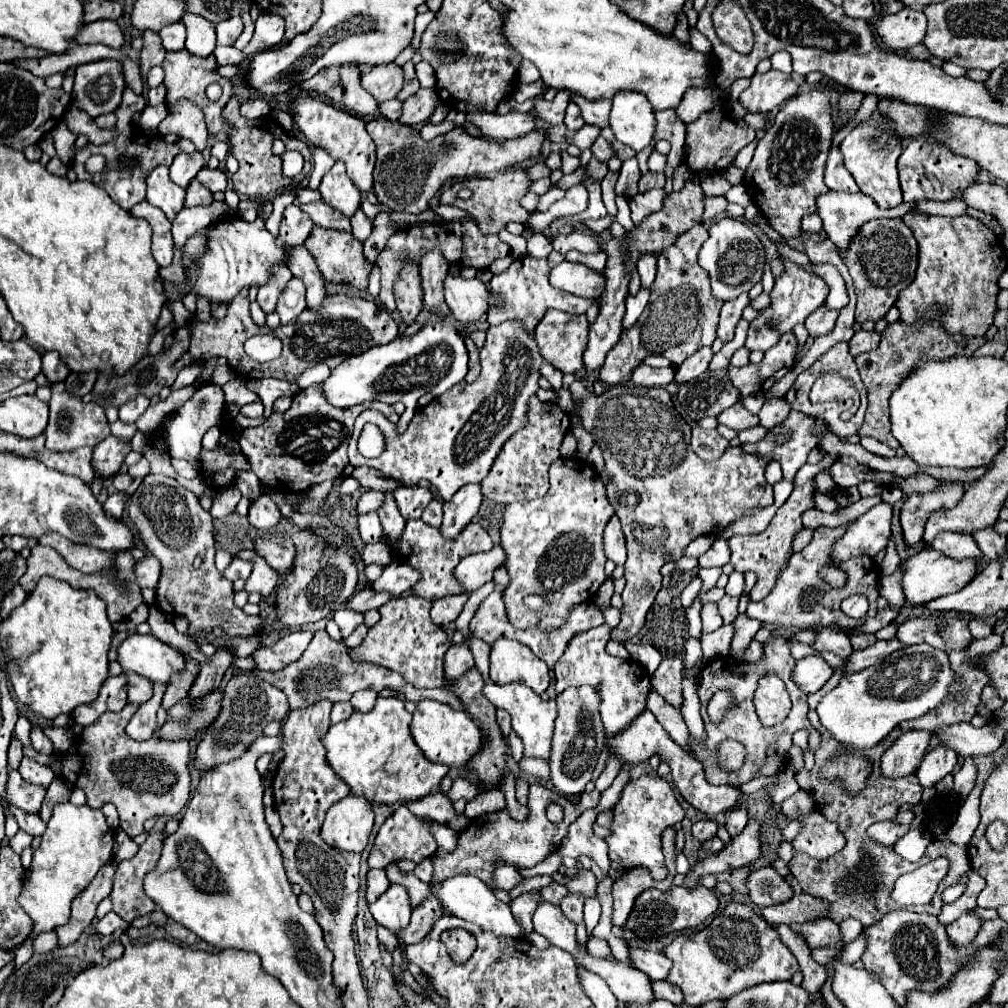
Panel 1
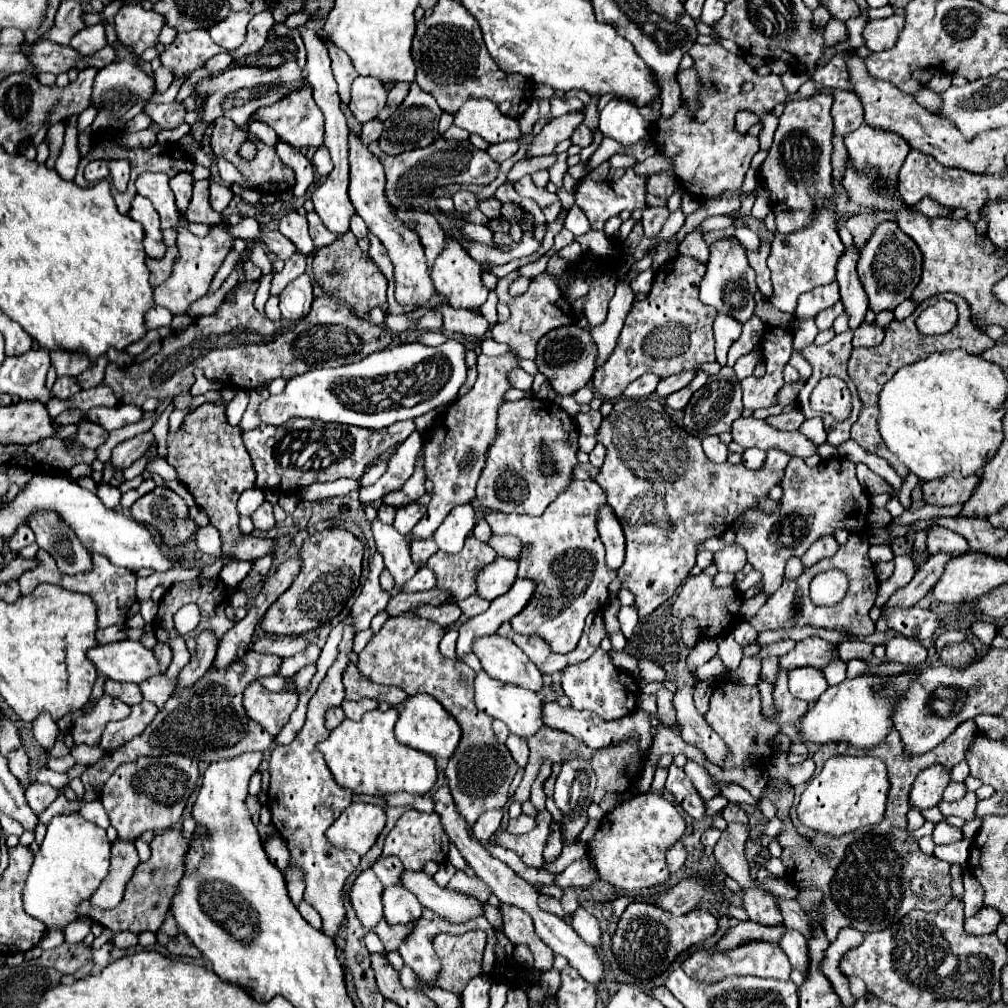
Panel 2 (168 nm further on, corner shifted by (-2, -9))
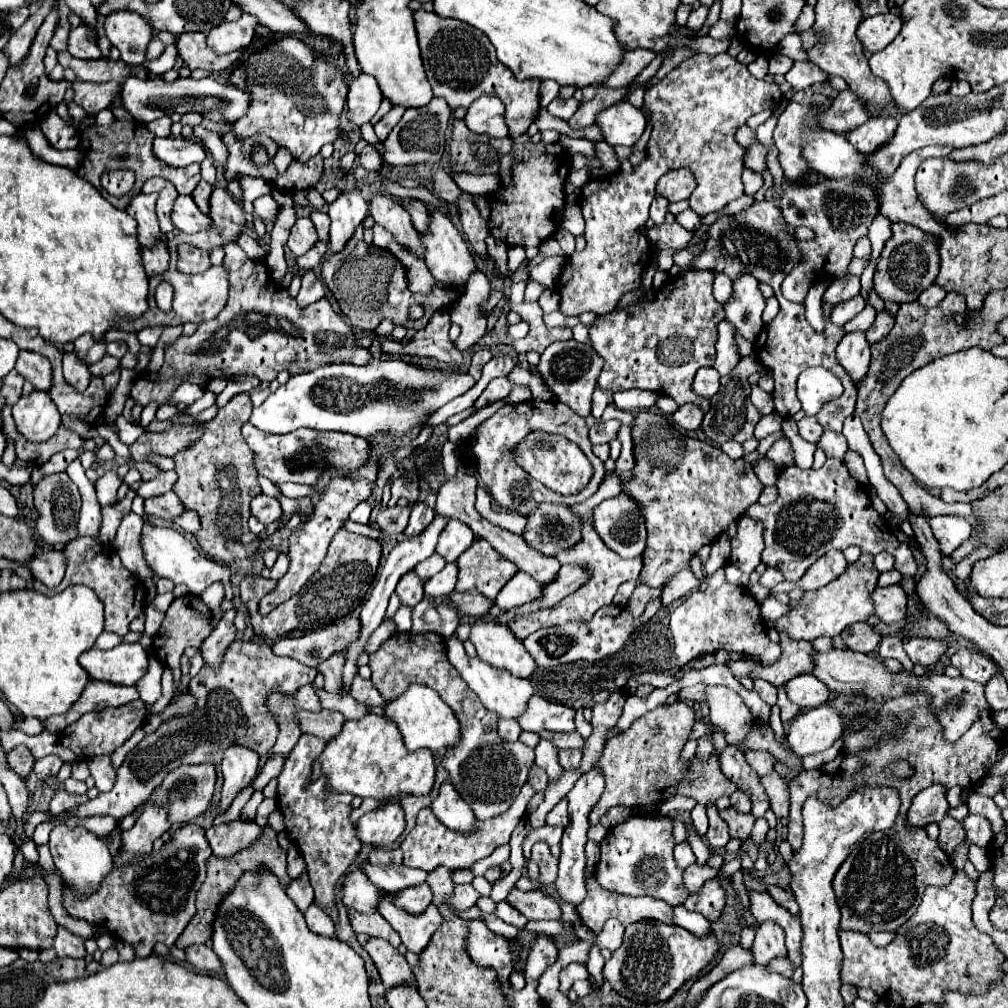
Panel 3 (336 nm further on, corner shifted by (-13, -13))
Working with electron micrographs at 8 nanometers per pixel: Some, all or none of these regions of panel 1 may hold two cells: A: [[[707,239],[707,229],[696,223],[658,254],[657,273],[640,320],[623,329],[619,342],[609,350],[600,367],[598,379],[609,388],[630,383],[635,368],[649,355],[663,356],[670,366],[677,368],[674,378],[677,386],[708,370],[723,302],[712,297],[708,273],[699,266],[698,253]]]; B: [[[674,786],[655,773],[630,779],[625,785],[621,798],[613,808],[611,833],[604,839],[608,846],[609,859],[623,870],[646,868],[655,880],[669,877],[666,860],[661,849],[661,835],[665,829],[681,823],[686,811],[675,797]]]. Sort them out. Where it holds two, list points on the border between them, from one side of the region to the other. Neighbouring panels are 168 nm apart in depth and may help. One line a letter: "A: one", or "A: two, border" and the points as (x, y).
A: two, border (710, 347), (701, 347), (676, 367)
B: one

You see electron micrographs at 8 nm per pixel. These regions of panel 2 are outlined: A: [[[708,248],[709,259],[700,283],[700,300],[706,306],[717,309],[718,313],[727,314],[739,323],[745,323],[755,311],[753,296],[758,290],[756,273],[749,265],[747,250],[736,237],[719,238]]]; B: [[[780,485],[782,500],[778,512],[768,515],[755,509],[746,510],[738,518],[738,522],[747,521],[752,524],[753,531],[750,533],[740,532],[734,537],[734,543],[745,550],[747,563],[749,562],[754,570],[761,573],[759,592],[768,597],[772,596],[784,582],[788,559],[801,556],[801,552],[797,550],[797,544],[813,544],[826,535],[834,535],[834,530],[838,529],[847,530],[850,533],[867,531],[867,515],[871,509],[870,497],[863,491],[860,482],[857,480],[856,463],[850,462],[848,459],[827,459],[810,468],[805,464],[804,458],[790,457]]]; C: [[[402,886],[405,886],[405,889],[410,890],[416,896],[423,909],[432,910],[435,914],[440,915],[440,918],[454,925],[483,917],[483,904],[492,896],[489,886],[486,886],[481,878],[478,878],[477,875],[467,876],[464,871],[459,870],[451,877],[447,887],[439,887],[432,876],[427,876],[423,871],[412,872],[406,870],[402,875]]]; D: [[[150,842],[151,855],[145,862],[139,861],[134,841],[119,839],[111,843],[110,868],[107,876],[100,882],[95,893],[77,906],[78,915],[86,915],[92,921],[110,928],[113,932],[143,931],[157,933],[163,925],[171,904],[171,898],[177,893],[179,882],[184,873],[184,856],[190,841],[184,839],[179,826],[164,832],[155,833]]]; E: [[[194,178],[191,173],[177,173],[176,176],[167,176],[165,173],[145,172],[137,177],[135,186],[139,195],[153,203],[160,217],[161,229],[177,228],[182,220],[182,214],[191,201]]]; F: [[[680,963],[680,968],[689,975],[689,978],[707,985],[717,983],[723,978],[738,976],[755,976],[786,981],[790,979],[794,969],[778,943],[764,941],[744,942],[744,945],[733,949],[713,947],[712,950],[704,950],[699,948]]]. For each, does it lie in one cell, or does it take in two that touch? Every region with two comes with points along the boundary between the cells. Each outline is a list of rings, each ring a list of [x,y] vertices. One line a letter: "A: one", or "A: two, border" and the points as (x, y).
A: one
B: one
C: two, border (447, 887), (464, 893), (471, 893), (483, 903)
D: two, border (139, 861), (126, 882), (120, 901), (114, 907), (100, 909), (87, 901)
E: two, border (170, 177), (169, 187), (173, 192), (177, 209), (181, 214)
F: one

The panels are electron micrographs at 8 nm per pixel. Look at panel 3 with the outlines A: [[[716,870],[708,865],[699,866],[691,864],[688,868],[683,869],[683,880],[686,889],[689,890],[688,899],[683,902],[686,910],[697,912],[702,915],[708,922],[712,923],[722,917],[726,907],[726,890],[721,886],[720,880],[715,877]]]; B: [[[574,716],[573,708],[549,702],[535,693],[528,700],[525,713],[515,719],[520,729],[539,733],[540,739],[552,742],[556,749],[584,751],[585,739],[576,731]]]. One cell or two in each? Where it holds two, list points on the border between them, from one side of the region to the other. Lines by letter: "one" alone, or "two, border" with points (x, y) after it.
A: two, border (714, 876), (697, 891), (689, 894)
B: two, border (575, 731), (543, 730), (539, 733)

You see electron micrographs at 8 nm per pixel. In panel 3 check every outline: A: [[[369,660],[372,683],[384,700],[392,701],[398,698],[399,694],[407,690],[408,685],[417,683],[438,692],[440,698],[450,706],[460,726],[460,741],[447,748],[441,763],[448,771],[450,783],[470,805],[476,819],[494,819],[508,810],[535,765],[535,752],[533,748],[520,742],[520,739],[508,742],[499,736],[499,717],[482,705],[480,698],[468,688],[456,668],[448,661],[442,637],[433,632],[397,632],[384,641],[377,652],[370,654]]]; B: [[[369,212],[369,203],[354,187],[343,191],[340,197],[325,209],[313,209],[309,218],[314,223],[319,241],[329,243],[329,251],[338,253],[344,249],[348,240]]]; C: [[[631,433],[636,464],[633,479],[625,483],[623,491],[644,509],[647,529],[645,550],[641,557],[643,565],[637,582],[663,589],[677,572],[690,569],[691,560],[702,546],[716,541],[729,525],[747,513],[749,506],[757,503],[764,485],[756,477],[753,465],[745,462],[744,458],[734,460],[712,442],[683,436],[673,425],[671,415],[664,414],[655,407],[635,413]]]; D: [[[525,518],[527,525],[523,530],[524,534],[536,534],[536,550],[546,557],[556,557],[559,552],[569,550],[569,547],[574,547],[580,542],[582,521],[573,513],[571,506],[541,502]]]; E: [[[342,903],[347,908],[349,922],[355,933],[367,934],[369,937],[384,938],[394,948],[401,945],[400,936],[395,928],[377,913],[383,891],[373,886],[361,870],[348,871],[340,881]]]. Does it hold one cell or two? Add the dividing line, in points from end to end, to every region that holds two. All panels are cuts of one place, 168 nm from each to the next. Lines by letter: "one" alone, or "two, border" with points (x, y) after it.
A: one
B: two, border (325, 209), (330, 218), (328, 229), (329, 242)
C: one
D: one
E: two, border (347, 909), (353, 908), (360, 912), (376, 913)

